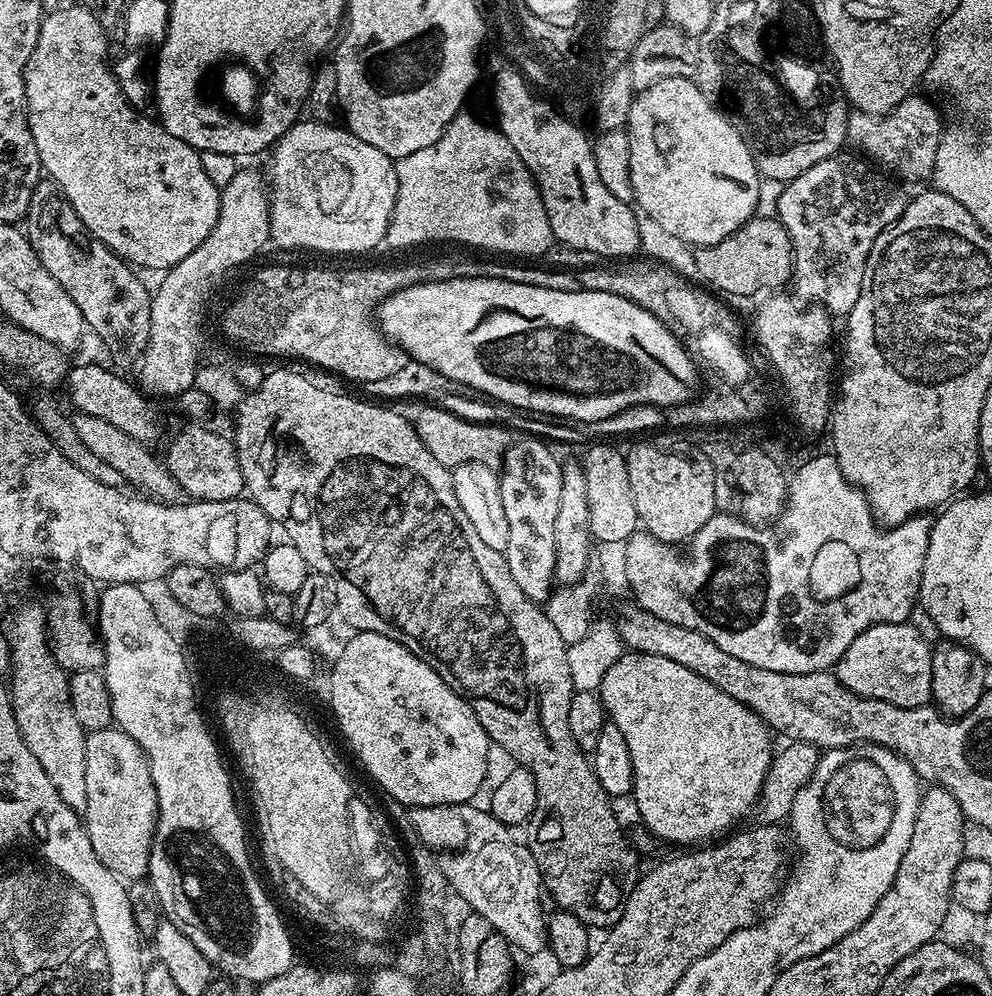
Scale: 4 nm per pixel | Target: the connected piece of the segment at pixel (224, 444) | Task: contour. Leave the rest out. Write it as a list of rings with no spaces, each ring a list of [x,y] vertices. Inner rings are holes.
[[[192,422],[168,444],[166,463],[170,474],[180,483],[180,491],[192,500],[235,500],[245,491],[242,470],[238,466],[236,446],[231,439],[219,436]]]

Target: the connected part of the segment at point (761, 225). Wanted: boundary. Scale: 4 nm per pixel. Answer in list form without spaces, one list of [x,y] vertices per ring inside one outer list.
[[[757,214],[722,242],[697,247],[694,253],[699,279],[705,280],[703,283],[709,289],[725,292],[720,294],[728,298],[734,295],[755,297],[758,292],[780,290],[792,279],[792,239],[784,223],[771,215]]]

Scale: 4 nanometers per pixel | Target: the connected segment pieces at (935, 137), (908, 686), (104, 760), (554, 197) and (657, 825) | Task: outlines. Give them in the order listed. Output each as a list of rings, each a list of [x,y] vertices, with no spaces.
[[[924,104],[920,112],[907,112],[907,107],[901,106],[893,108],[891,112],[862,112],[852,110],[847,113],[848,125],[846,126],[846,140],[849,145],[853,144],[856,148],[861,148],[863,155],[869,161],[883,166],[889,173],[897,172],[904,180],[925,180],[931,181],[932,171],[936,169],[936,155],[939,152],[940,137],[940,116],[936,113],[936,108],[932,104]]]
[[[909,622],[875,624],[842,654],[834,669],[837,680],[854,694],[903,708],[922,708],[932,698],[932,648]]]
[[[113,726],[84,737],[86,752],[86,806],[82,809],[82,824],[86,829],[88,844],[94,846],[96,859],[102,862],[113,876],[121,881],[144,880],[148,875],[152,836],[156,826],[156,791],[148,769],[148,757],[134,742],[134,738]]]
[[[507,70],[500,74],[495,123],[530,170],[546,206],[553,237],[569,249],[593,252],[596,256],[635,257],[632,255],[641,251],[637,213],[629,201],[614,198],[614,194],[606,190],[602,178],[598,178],[598,166],[594,166],[592,153],[593,141],[584,137],[583,130],[576,125],[578,123],[541,113],[516,75]]]
[[[631,650],[625,651],[606,670],[598,695],[607,719],[622,730],[626,746],[630,746],[630,762],[634,766],[631,799],[636,800],[636,812],[641,822],[658,839],[684,844],[680,846],[708,842],[727,833],[731,824],[738,823],[747,812],[749,815],[755,809],[760,788],[772,765],[773,737],[768,725],[742,702],[718,690],[718,686],[694,674],[694,670],[670,662],[670,658]]]

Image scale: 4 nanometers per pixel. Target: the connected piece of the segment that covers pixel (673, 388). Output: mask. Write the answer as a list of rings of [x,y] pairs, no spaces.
[[[456,277],[453,280],[426,280],[423,284],[411,284],[409,288],[403,288],[384,297],[378,305],[378,327],[393,344],[398,345],[408,353],[411,359],[419,364],[430,366],[438,370],[447,380],[453,384],[465,384],[474,390],[478,390],[486,398],[492,396],[509,404],[512,410],[527,410],[547,414],[553,418],[567,418],[576,420],[605,420],[628,407],[637,407],[640,404],[652,405],[657,410],[671,410],[677,406],[689,403],[692,391],[696,388],[700,376],[696,373],[697,361],[693,353],[680,345],[681,337],[671,332],[660,319],[622,298],[618,294],[606,294],[605,292],[586,292],[575,290],[567,292],[562,289],[546,289],[542,286],[524,285],[522,282],[499,280],[496,277]]]

